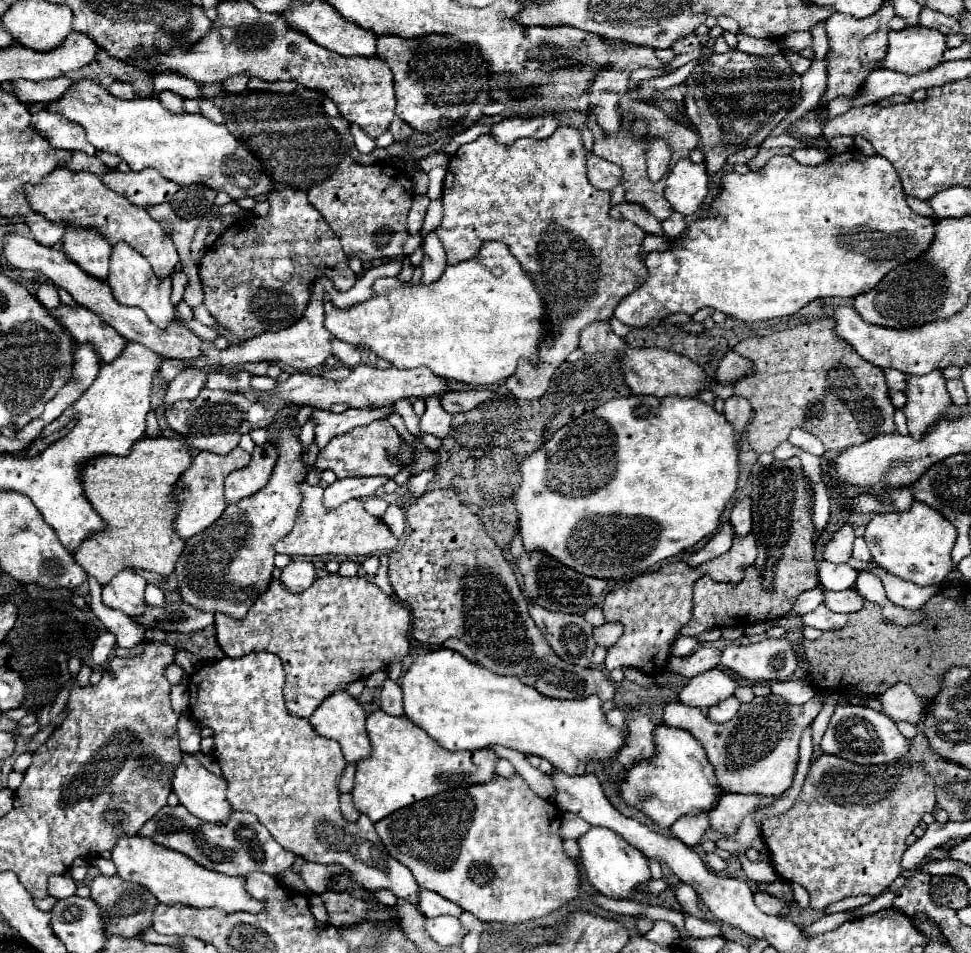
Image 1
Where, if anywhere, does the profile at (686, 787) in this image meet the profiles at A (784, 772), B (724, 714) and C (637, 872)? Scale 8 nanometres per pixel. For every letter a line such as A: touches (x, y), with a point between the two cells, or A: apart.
A: touches (704, 751)
B: apart
C: apart

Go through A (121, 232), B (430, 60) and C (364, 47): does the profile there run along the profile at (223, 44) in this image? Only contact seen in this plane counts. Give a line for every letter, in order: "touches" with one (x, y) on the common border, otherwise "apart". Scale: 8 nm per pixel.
A: apart
B: touches (392, 81)
C: touches (320, 44)

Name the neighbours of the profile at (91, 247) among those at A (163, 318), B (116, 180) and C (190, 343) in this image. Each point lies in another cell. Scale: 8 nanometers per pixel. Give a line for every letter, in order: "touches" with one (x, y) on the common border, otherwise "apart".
A: touches (108, 262)
B: apart
C: touches (79, 266)

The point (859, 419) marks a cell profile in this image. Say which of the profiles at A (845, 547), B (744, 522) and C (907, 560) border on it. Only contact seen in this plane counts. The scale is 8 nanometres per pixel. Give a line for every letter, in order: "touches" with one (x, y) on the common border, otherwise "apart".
A: apart
B: apart
C: apart

